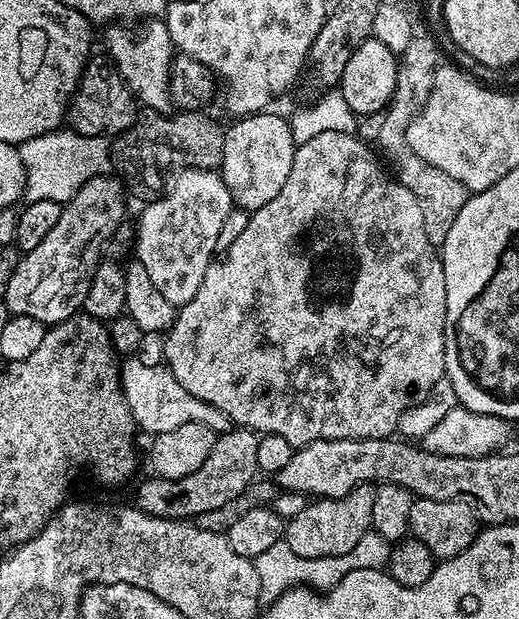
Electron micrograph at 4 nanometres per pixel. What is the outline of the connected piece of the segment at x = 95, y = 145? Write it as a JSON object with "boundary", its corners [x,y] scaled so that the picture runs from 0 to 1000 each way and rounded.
{"boundary":[[[116,207],[96,216],[81,216],[35,237],[52,279],[52,296],[44,305],[44,320],[52,326],[102,323],[127,330],[171,289],[208,279],[214,268],[208,225],[131,210]]]}

